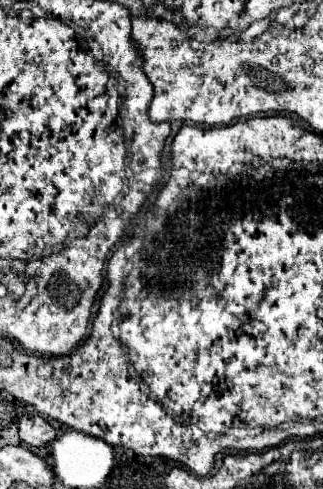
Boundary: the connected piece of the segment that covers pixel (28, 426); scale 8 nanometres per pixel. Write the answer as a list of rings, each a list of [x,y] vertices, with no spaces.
[[[22,416],[20,418],[20,438],[34,448],[44,448],[56,438],[56,430],[42,416]]]

